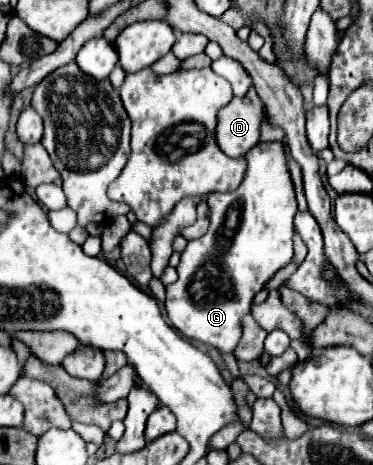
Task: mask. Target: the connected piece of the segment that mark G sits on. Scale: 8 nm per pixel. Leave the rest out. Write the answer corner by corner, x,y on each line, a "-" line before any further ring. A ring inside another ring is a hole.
258,142
246,154
246,174
242,184
234,192
210,194
206,198
210,206
210,228
198,238
190,240
182,252
178,264
178,280
166,286
166,314
172,326
186,338
196,342
206,342
220,350
232,352
240,340
240,320
250,312
254,296
268,284
268,280
294,258
292,236
294,236
294,214
296,214
296,196
286,166
286,146
284,142

